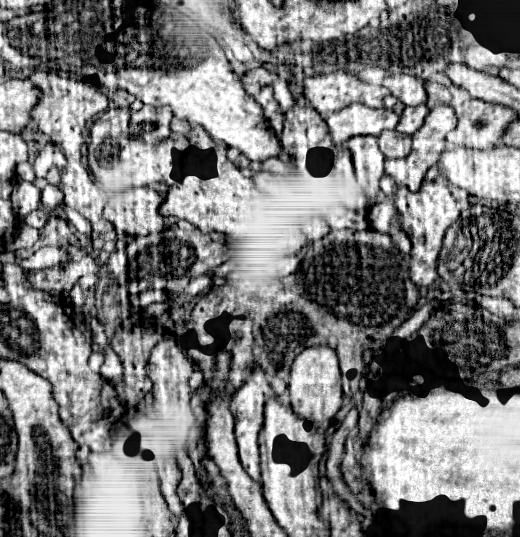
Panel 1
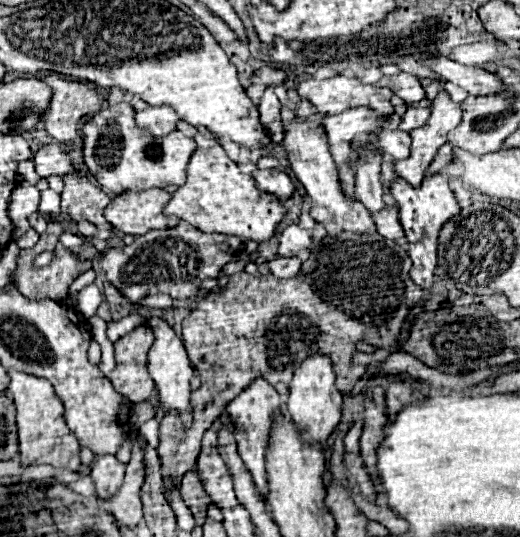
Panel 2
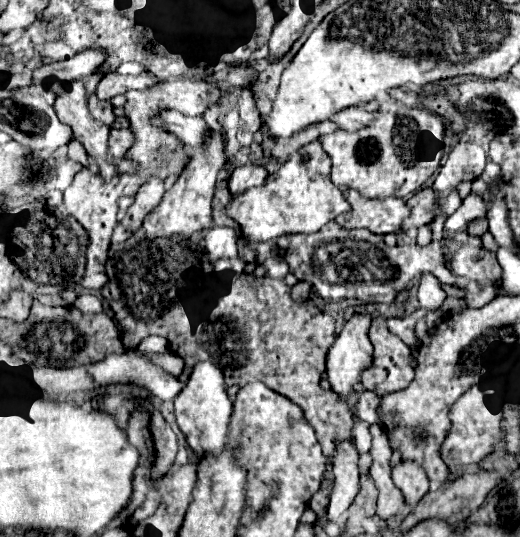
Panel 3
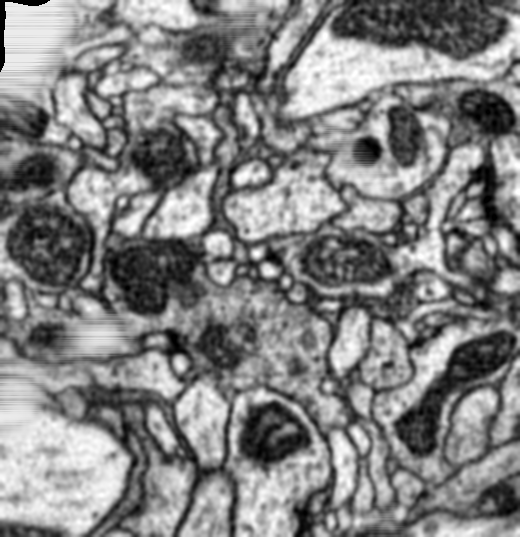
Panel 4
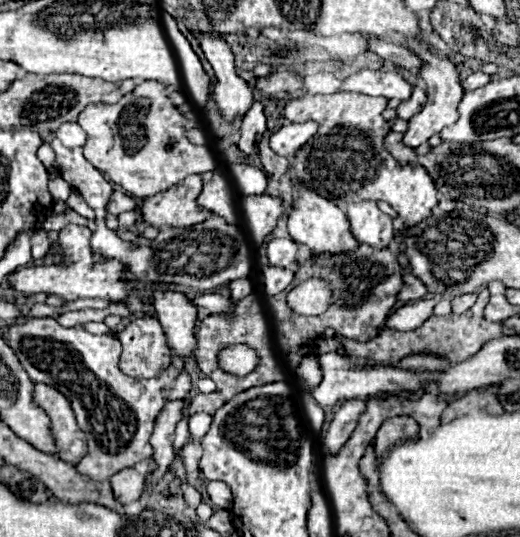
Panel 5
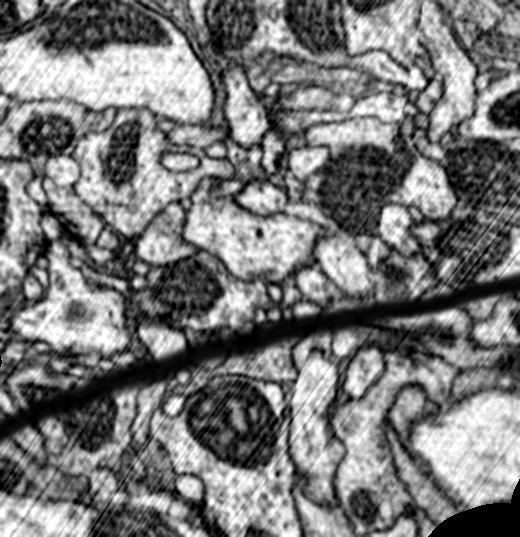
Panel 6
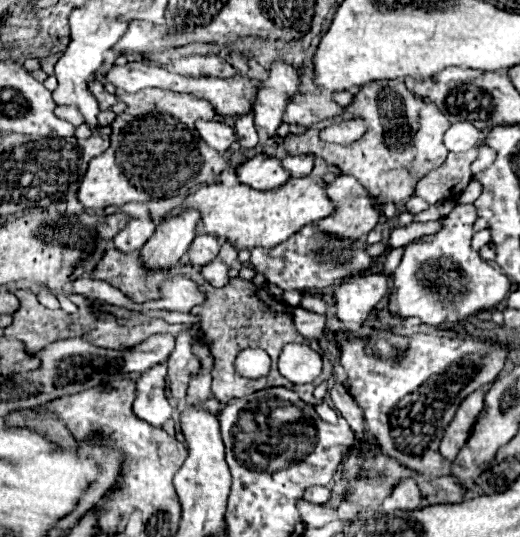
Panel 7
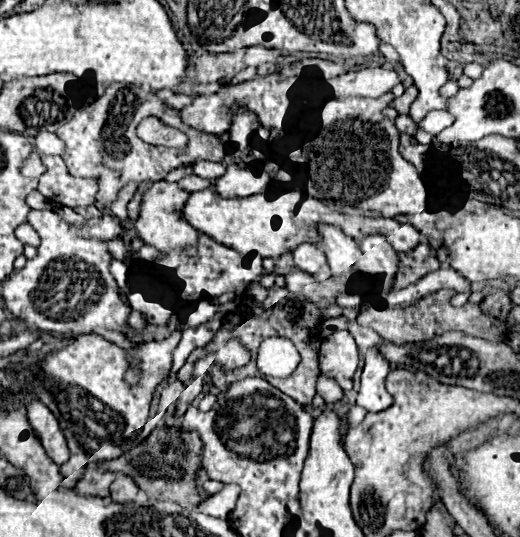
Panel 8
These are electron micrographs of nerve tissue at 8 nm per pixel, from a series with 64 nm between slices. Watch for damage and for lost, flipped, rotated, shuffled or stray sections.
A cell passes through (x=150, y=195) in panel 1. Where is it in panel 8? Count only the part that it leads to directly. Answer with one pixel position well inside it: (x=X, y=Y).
(x=162, y=225)

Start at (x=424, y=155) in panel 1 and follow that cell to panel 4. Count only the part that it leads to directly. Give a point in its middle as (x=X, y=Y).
(x=69, y=92)

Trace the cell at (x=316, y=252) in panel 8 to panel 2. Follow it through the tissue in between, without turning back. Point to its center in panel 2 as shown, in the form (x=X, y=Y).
(x=294, y=239)

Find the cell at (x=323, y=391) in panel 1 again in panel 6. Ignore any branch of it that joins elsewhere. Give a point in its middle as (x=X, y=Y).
(x=315, y=450)

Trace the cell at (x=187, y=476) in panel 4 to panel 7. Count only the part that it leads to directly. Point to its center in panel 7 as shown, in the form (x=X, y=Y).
(x=145, y=511)

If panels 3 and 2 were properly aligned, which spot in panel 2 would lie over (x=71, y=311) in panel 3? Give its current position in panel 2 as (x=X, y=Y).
(x=448, y=311)

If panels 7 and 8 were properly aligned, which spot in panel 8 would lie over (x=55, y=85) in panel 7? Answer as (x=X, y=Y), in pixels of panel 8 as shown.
(x=454, y=92)

